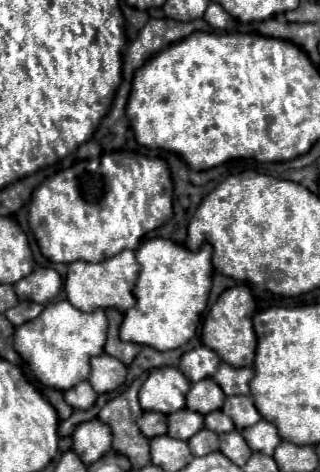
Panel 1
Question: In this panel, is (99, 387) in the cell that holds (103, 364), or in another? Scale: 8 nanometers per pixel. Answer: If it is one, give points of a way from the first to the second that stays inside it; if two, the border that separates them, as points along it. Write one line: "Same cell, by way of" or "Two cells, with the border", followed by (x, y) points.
Same cell, by way of (100, 376)

